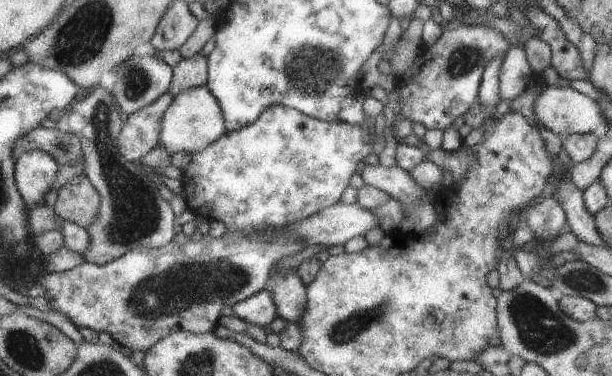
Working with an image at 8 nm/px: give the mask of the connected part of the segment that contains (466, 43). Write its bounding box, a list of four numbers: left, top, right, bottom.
[394,24,511,130]

